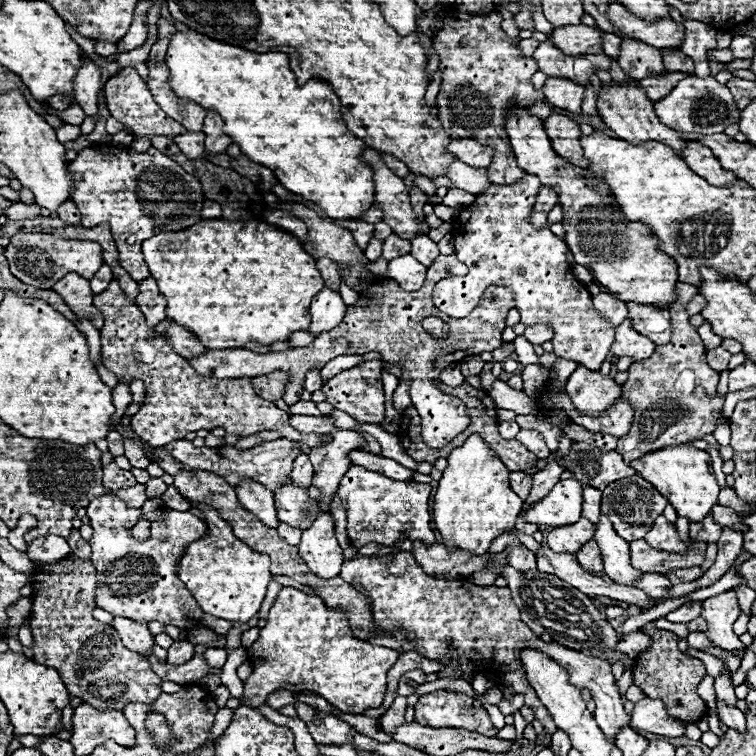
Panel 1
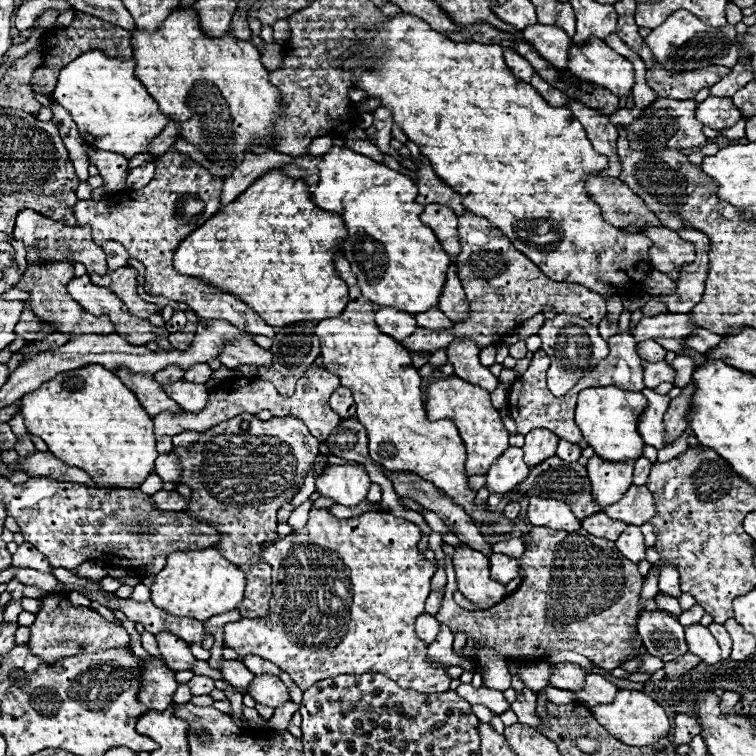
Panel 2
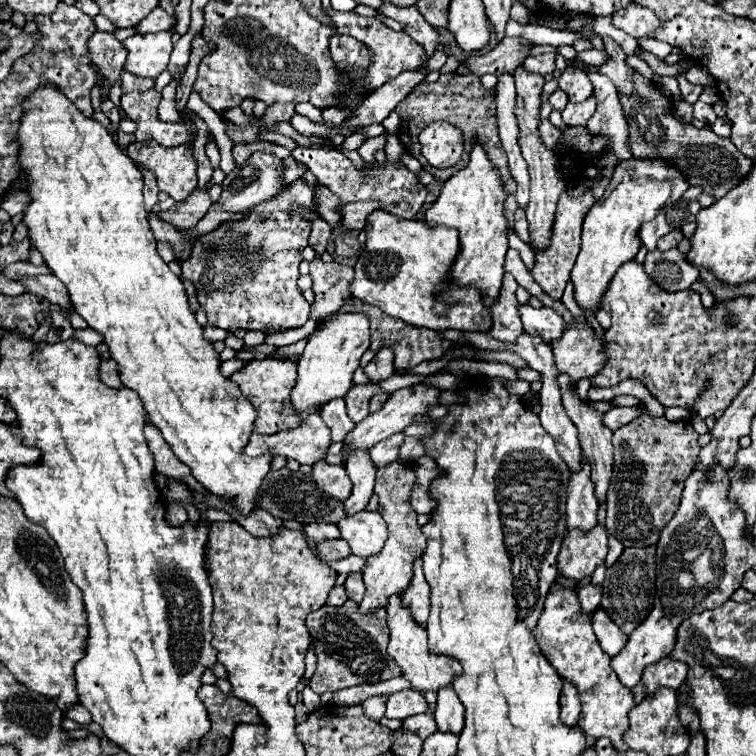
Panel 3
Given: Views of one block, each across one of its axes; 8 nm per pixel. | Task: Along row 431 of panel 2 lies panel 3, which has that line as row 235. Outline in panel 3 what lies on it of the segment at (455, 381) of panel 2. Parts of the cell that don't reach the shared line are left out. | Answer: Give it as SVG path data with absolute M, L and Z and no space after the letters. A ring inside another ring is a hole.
M474 146L470 152L470 162L466 168L450 176L438 200L426 210L428 226L448 226L456 228L460 236L460 252L450 268L448 278L454 286L476 286L480 290L490 290L490 298L496 300L504 274L504 256L508 250L506 238L506 216L504 216L504 200L502 180L492 170L492 162L484 154L480 146Z

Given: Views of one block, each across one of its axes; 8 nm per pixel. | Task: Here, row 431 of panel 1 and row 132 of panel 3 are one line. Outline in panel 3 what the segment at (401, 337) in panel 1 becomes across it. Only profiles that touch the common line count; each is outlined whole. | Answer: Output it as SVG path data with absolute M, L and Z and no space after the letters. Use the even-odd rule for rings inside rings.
M432 122L420 132L424 158L436 168L450 168L464 154L462 130L448 122Z

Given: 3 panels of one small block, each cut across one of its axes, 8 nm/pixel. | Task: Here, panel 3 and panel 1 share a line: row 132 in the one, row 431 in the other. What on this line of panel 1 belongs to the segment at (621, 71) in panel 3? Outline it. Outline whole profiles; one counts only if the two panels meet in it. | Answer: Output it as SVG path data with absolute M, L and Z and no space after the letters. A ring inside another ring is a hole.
M678 282L678 298L668 308L668 312L672 316L672 338L670 338L670 342L666 346L658 346L656 352L648 360L634 362L628 370L630 376L628 376L628 382L622 386L622 398L632 404L632 408L636 412L636 418L634 418L634 424L632 424L630 432L626 436L618 438L618 446L616 446L616 450L624 456L626 464L630 464L632 460L636 460L636 458L640 458L648 452L660 450L664 446L674 446L674 444L686 444L686 442L692 442L692 440L700 440L706 434L712 434L716 430L718 420L720 422L726 420L722 416L722 406L706 406L708 400L716 396L720 374L706 364L706 348L704 348L696 328L692 328L688 324L686 304L692 300L694 294L696 294L696 286Z

